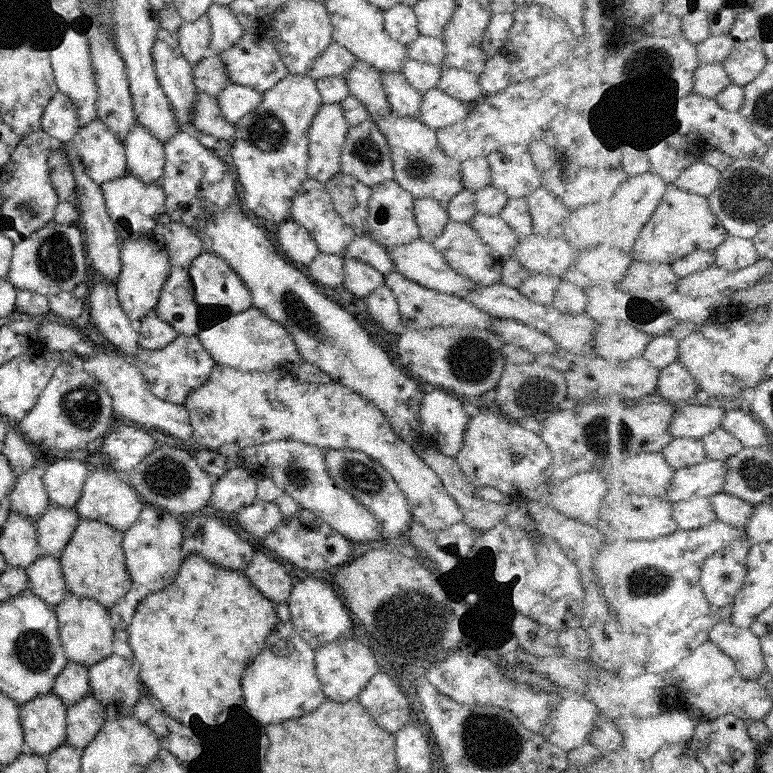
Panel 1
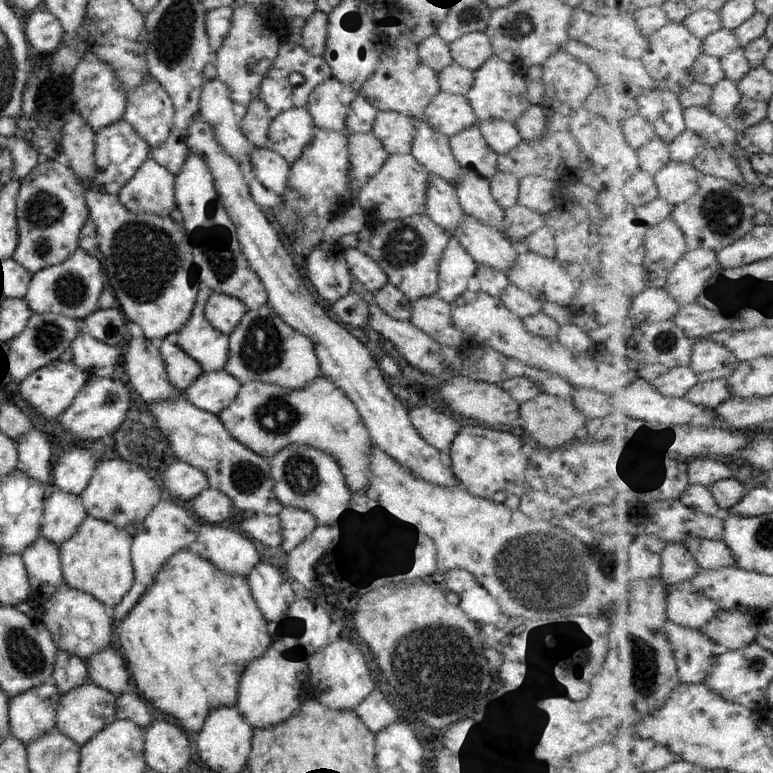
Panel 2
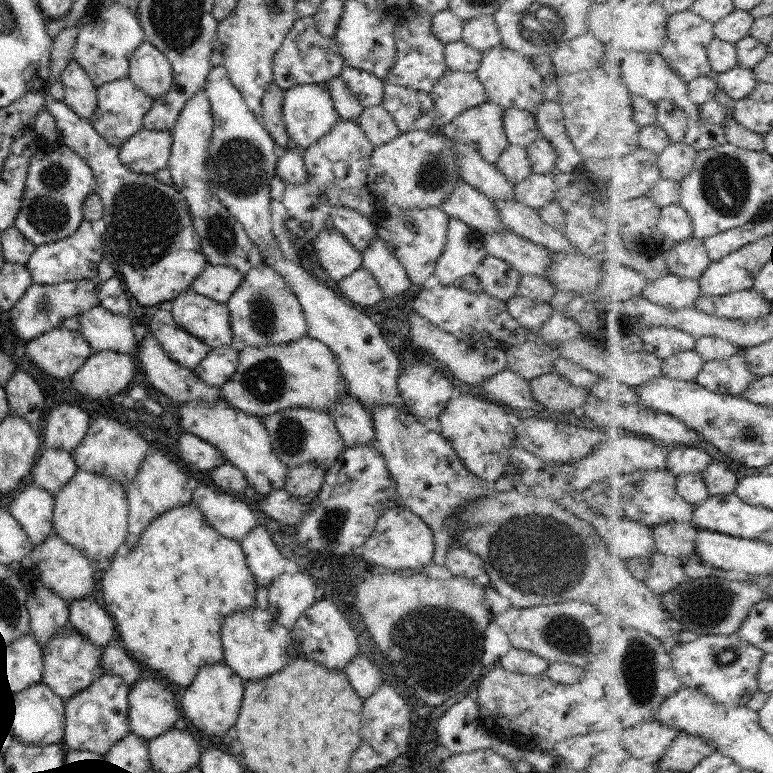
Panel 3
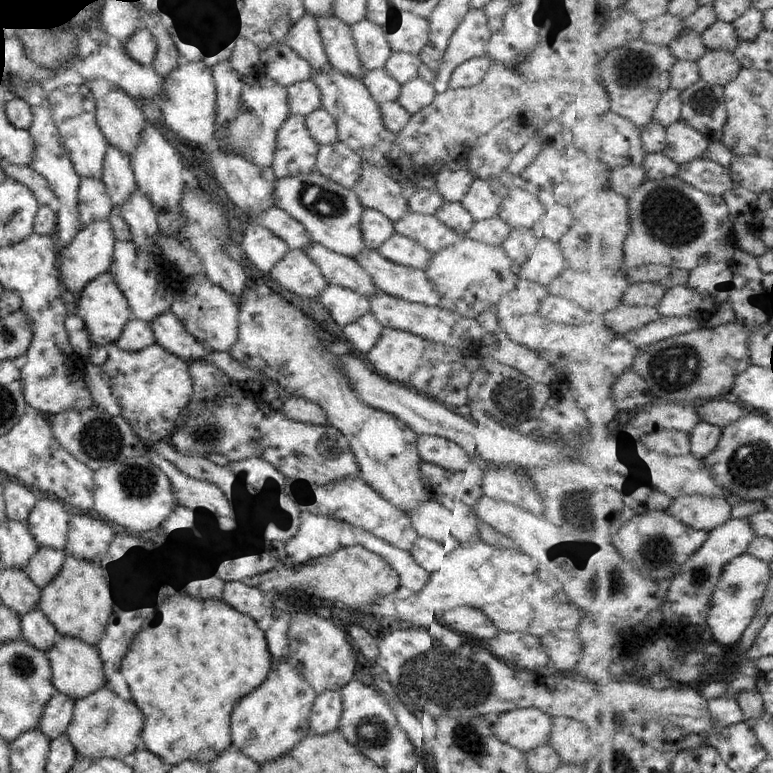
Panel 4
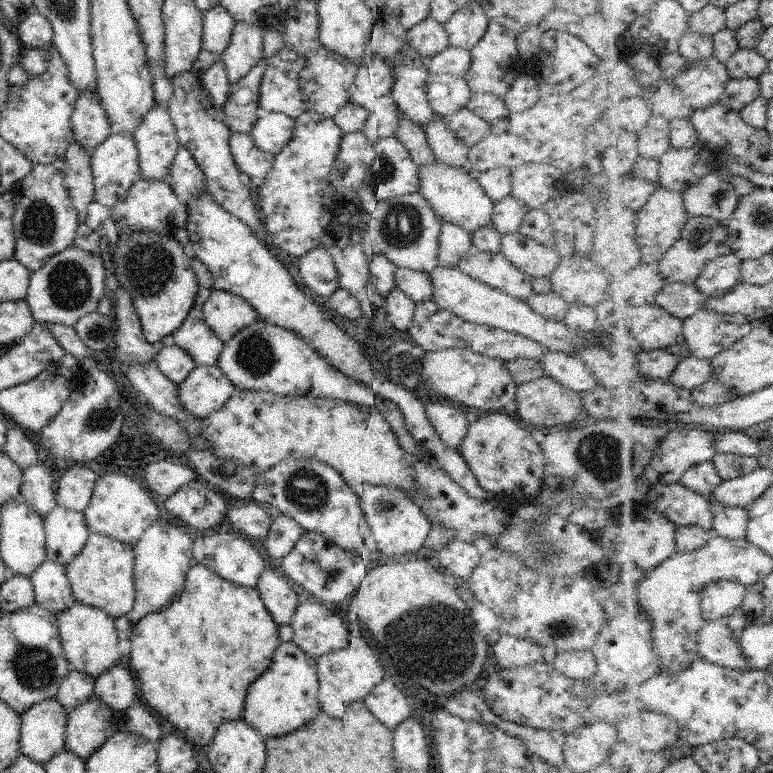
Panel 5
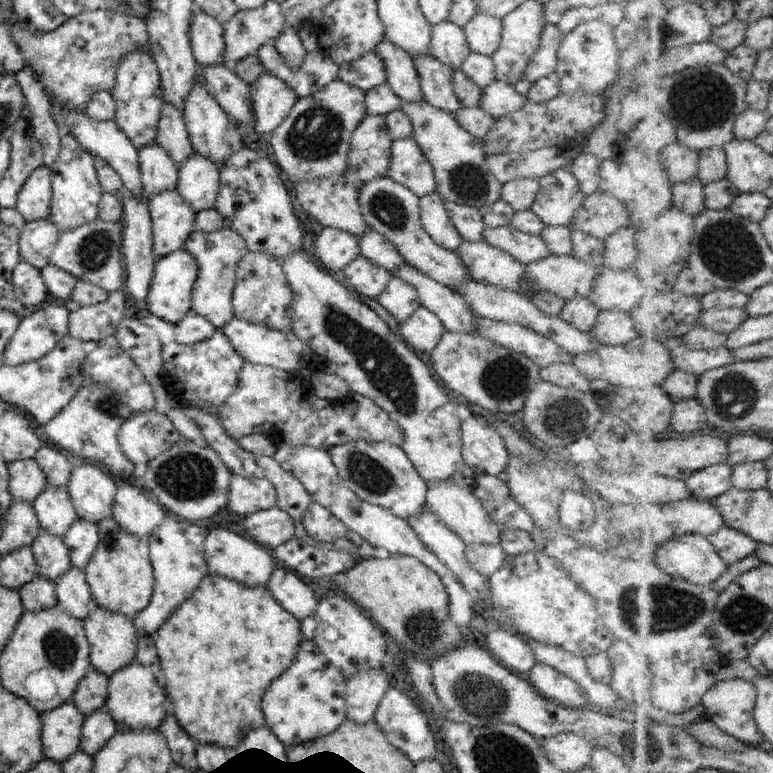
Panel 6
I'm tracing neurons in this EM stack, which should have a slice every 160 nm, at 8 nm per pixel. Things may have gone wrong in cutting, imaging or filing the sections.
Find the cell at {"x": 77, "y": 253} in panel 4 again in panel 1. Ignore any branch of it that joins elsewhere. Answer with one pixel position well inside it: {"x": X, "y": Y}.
{"x": 134, "y": 209}

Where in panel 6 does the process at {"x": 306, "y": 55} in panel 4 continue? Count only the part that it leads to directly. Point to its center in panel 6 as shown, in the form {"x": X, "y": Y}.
{"x": 400, "y": 75}

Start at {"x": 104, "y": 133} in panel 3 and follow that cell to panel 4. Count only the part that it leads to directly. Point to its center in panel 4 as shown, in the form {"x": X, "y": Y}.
{"x": 93, "y": 203}

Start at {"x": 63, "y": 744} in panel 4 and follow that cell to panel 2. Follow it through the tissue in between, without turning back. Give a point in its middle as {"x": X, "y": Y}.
{"x": 79, "y": 714}

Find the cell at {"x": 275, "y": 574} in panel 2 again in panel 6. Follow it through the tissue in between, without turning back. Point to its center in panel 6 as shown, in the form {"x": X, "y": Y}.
{"x": 286, "y": 587}

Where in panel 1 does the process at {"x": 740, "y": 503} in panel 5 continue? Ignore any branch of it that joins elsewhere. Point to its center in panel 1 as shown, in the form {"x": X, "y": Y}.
{"x": 708, "y": 480}

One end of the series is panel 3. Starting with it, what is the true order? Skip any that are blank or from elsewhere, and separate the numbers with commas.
3, 2, 5, 1, 6, 4

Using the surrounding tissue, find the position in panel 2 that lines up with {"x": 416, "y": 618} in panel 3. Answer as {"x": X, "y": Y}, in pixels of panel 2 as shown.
{"x": 426, "y": 637}

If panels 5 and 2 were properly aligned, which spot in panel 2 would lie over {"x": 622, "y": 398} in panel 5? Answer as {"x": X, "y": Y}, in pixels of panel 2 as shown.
{"x": 618, "y": 422}

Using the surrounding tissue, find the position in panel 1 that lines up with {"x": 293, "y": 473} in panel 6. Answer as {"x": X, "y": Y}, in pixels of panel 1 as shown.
{"x": 263, "y": 471}

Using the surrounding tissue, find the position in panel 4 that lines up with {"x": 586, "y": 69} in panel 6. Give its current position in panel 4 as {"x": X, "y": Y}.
{"x": 519, "y": 57}

